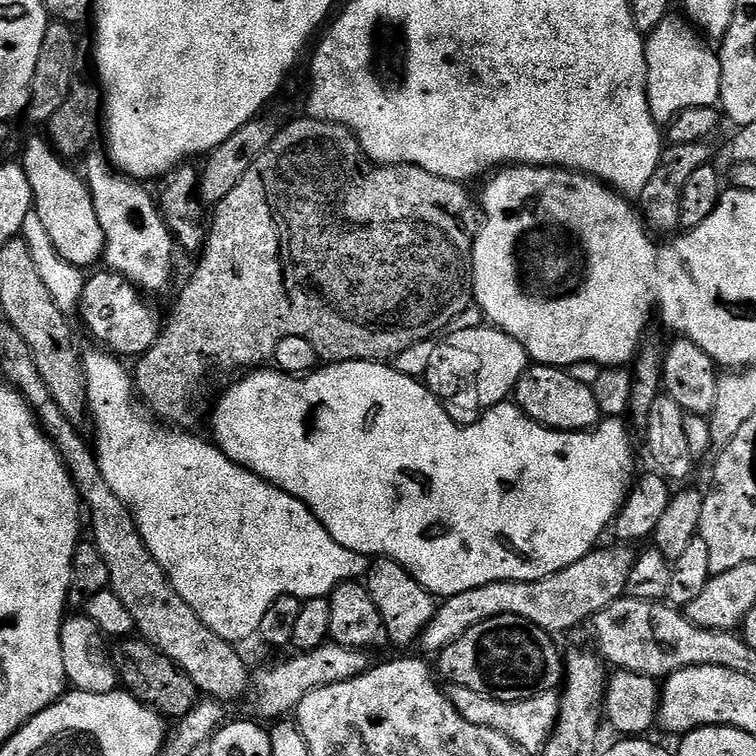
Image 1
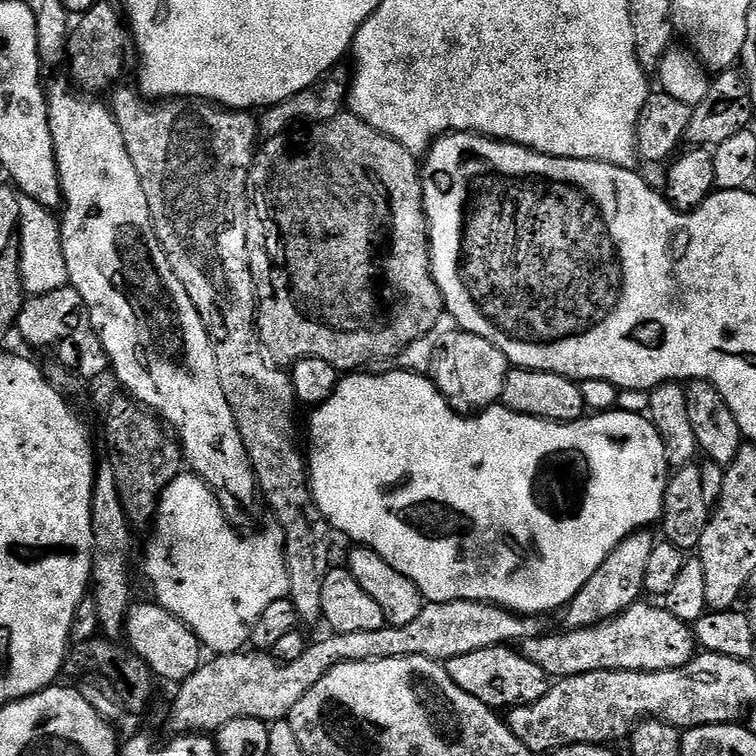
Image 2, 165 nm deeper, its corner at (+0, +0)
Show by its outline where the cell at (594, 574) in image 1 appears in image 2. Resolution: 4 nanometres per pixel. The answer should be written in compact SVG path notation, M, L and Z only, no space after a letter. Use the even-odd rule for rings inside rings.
M469 600L441 604L428 602L422 614L418 614L418 618L407 626L386 626L382 630L362 630L354 634L328 634L325 640L317 644L309 643L302 658L286 664L278 663L271 654L259 650L216 654L205 659L200 668L178 684L168 724L176 734L215 734L222 726L242 718L265 722L283 720L294 710L294 706L298 706L298 702L302 702L305 694L314 690L314 686L318 686L318 682L322 682L322 678L326 678L326 674L330 674L330 670L339 664L403 656L421 656L447 662L450 658L458 658L458 654L512 646L545 635L544 622L541 617L522 616L519 612L509 612L496 604Z

